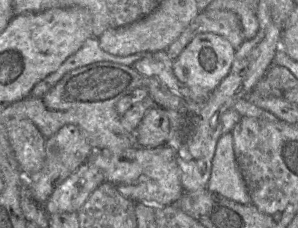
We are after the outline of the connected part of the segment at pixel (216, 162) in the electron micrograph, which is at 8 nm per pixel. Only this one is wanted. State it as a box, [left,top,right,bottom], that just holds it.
[206,132,251,204]

